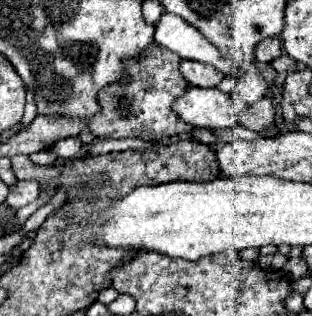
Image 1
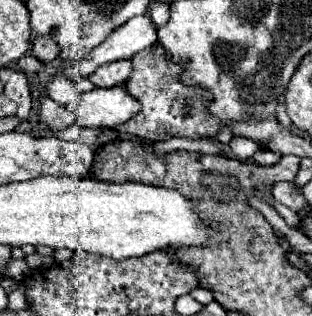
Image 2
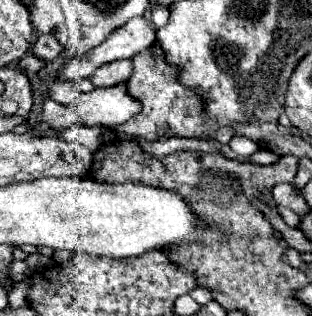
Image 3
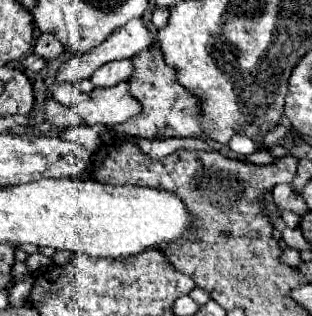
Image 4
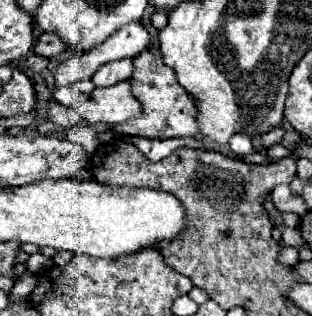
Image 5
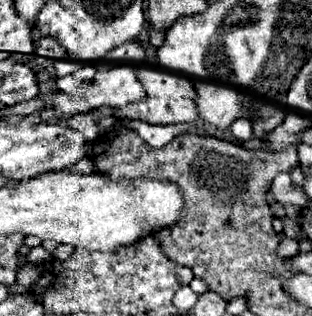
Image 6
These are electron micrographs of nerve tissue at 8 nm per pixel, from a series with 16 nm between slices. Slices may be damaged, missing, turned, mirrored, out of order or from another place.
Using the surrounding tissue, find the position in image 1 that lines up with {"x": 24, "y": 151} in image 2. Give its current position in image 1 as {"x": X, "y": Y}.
{"x": 287, "y": 151}

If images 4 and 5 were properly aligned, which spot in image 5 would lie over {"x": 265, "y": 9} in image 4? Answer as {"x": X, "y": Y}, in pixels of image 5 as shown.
{"x": 265, "y": 9}

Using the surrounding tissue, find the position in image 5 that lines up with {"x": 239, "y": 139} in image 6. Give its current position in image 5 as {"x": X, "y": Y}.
{"x": 237, "y": 153}

